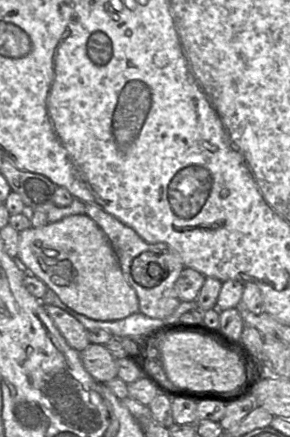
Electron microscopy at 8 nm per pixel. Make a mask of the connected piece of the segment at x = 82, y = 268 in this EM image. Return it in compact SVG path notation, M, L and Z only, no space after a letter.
M86 214L19 232L18 256L75 312L98 321L115 321L139 312L135 290L125 279L118 258L101 228Z

